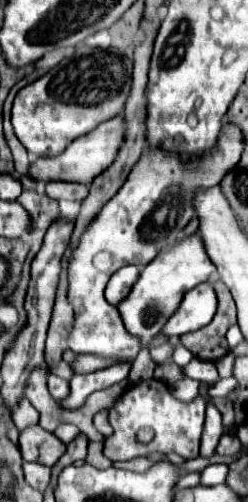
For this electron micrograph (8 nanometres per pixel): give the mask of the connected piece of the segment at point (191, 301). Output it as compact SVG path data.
M211 282L199 284L197 288L189 290L179 306L179 310L171 316L165 324L163 332L167 336L181 336L193 330L207 326L217 310L217 294Z

